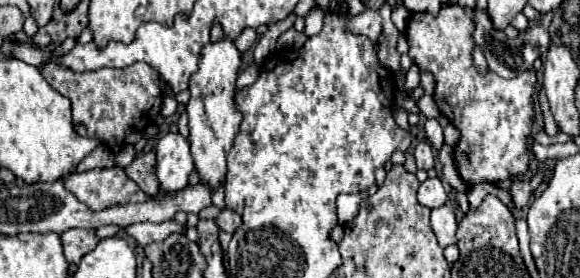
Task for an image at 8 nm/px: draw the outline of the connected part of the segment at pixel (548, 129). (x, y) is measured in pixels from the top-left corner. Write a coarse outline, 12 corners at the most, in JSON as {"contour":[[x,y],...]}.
{"contour":[[543,89],[539,93],[543,117],[545,117],[545,133],[555,137],[559,129],[549,111]]}

